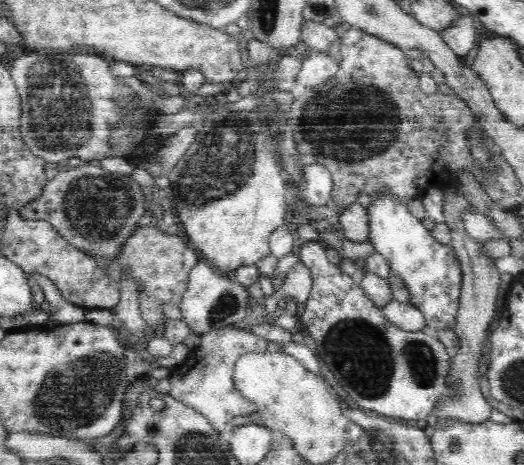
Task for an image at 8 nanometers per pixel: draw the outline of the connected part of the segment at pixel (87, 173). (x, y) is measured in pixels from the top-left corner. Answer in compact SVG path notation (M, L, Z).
M97 162L82 163L77 168L61 166L54 179L42 188L44 188L44 193L40 193L40 197L24 205L19 214L27 220L47 221L64 240L72 244L72 247L78 247L78 250L103 262L114 260L122 252L124 243L135 232L136 223L144 215L148 205L140 185L132 177L109 173Z

